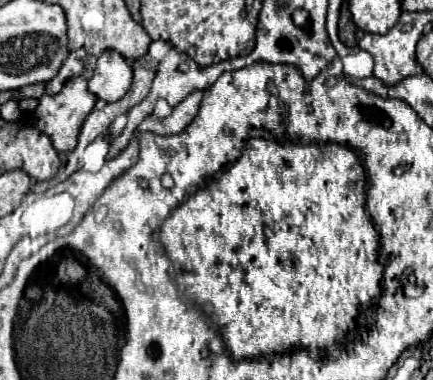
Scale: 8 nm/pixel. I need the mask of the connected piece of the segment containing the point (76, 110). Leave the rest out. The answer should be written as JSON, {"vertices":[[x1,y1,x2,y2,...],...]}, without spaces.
{"vertices":[[88,56,88,62,86,62,86,68,80,76,74,76,70,78,70,82,64,84,64,88,58,92,58,94,44,94,40,98,40,104,38,108,34,110,34,126,38,130,42,130,44,134,48,134,52,138,52,144,58,152,70,152,74,150,76,142,78,142,78,134,80,134,80,128,82,128,82,122,86,120,86,116,92,112,94,104,96,104,96,96,88,92,88,80,92,78,92,72,96,68,96,56]]}

